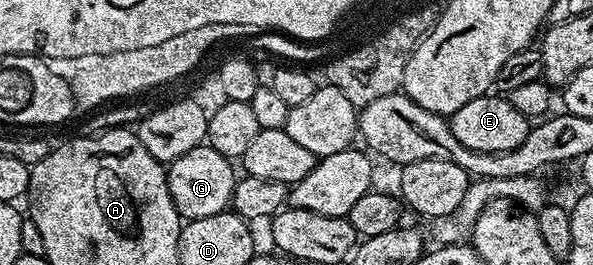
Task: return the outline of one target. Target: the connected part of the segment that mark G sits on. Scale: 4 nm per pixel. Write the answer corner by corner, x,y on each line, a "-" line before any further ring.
206,142
188,150
188,154
169,161
166,168
168,190
183,221
212,218
212,214
220,214
231,207
236,175
234,176
234,168
230,164
233,164
231,157
220,154
220,150
210,147

